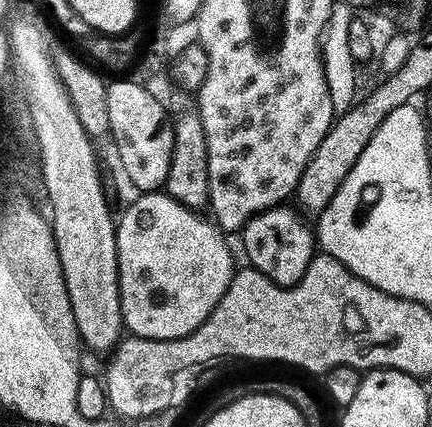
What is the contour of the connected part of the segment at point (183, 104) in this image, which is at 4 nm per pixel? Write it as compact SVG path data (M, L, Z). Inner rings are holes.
M173 88L169 95L164 95L163 103L168 110L169 122L173 126L174 146L171 148L170 171L163 185L164 193L169 194L179 204L201 212L209 205L209 173L207 172L207 136L203 136L203 120L199 116L196 97L190 91Z

